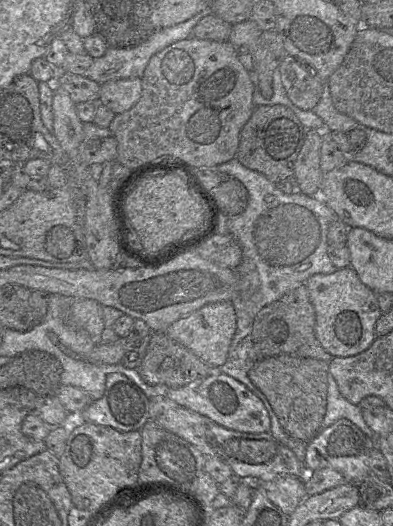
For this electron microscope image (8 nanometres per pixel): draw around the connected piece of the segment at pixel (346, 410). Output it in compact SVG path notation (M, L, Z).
M328 372L327 408L323 419L323 429L342 418L355 424L374 441L376 447L376 434L365 422L361 406L353 404L343 397L334 377Z

